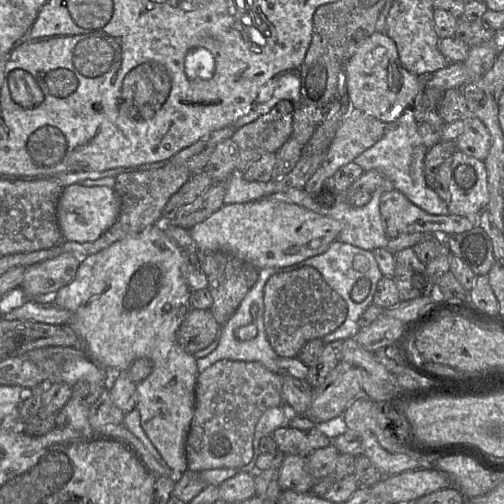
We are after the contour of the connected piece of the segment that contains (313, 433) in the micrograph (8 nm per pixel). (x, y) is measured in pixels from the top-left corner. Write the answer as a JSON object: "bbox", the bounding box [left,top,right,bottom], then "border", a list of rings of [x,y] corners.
{"bbox":[273,424,332,457],"border":[[[288,424],[277,428],[273,433],[278,450],[285,455],[307,457],[317,449],[332,444],[331,439],[317,427],[310,430],[299,430]]]}

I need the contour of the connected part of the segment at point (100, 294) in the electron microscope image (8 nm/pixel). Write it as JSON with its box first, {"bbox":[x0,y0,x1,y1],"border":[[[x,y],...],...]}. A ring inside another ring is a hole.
{"bbox":[49,221,199,473],"border":[[[162,221],[158,224],[149,226],[141,233],[122,239],[115,242],[108,248],[90,255],[86,258],[81,259],[80,267],[76,273],[74,279],[67,285],[61,287],[54,295],[49,297],[51,301],[57,306],[66,309],[71,314],[71,319],[69,325],[76,332],[81,341],[81,348],[87,353],[87,355],[96,361],[98,364],[104,368],[110,370],[111,377],[116,372],[124,371],[129,368],[133,361],[138,358],[148,358],[153,363],[153,369],[150,375],[144,380],[140,381],[136,385],[137,394],[137,404],[136,408],[140,413],[140,423],[153,443],[158,452],[160,453],[162,459],[166,465],[173,469],[174,471],[183,473],[188,469],[187,459],[186,459],[186,438],[190,429],[191,420],[194,415],[195,407],[195,386],[197,381],[197,376],[199,374],[196,358],[193,355],[187,353],[177,342],[176,334],[177,331],[184,320],[185,316],[189,312],[191,307],[191,293],[192,290],[189,288],[186,282],[186,262],[187,258],[182,250],[166,235],[164,232],[164,225]]]}

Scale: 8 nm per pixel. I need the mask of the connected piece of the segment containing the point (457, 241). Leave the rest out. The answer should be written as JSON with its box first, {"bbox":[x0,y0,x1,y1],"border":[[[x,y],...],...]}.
{"bbox":[442,226,496,275],"border":[[[480,226],[442,237],[450,252],[460,257],[478,275],[487,275],[496,262],[493,244]]]}

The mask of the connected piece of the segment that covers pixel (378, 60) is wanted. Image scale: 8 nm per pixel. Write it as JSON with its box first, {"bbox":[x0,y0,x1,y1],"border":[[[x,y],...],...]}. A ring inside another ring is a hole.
{"bbox":[344,32,422,124],"border":[[[374,32],[359,45],[346,63],[344,74],[351,108],[387,124],[396,121],[407,108],[414,106],[422,92],[419,77],[403,67],[396,43],[384,32]]]}

